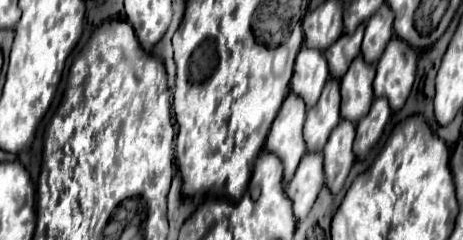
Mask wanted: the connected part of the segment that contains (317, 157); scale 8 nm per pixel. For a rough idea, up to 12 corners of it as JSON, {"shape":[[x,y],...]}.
{"shape":[[305,154],[287,196],[297,222],[311,212],[323,182],[323,154]]}

